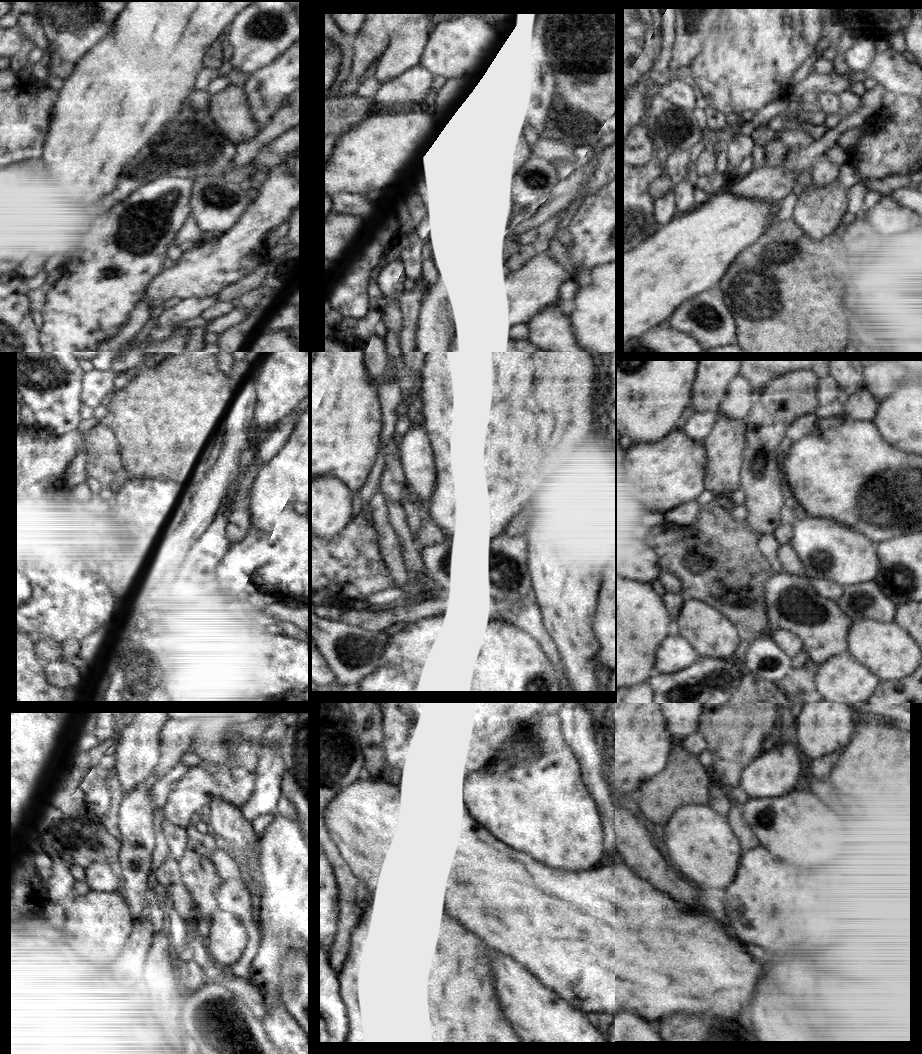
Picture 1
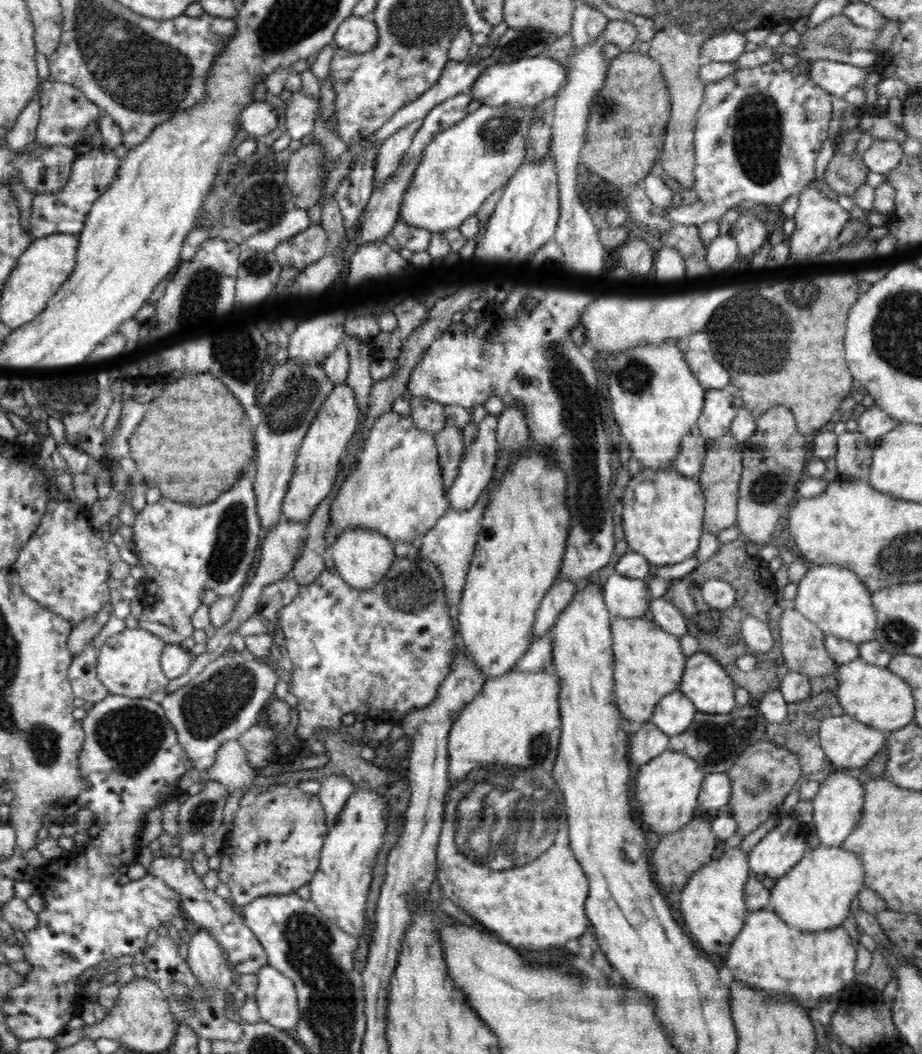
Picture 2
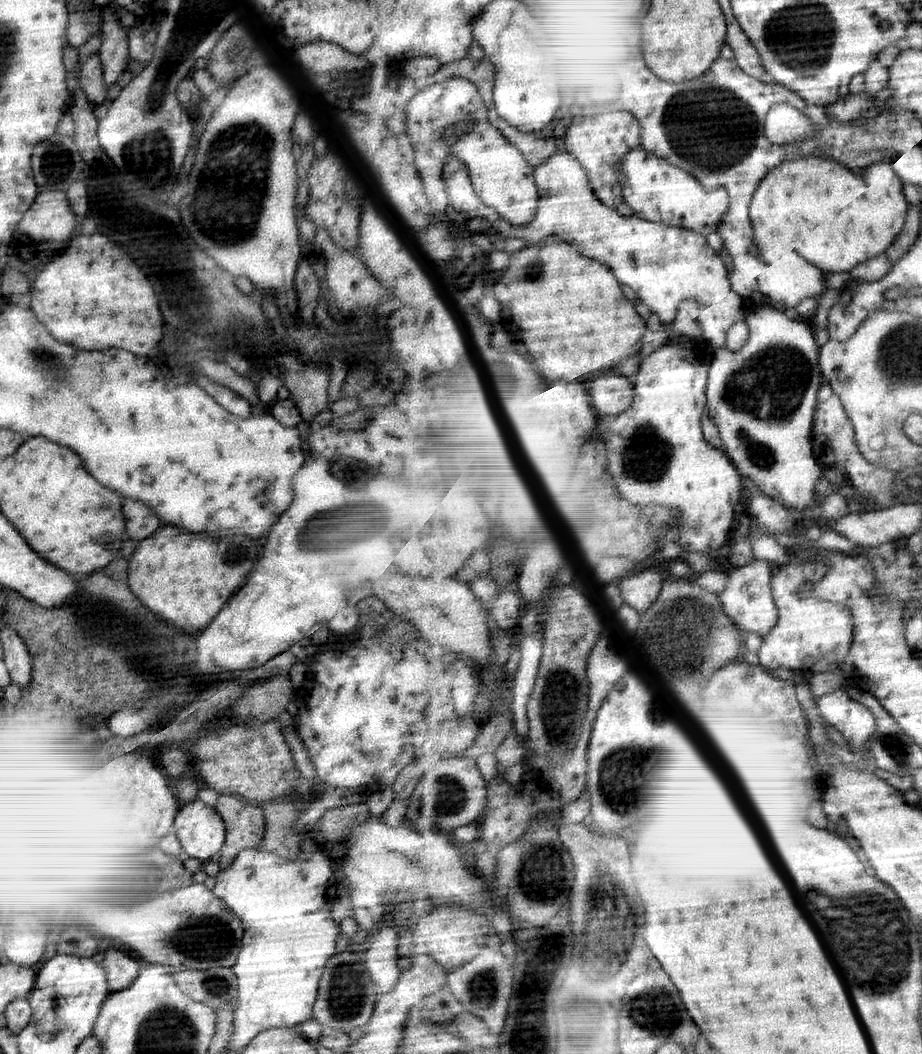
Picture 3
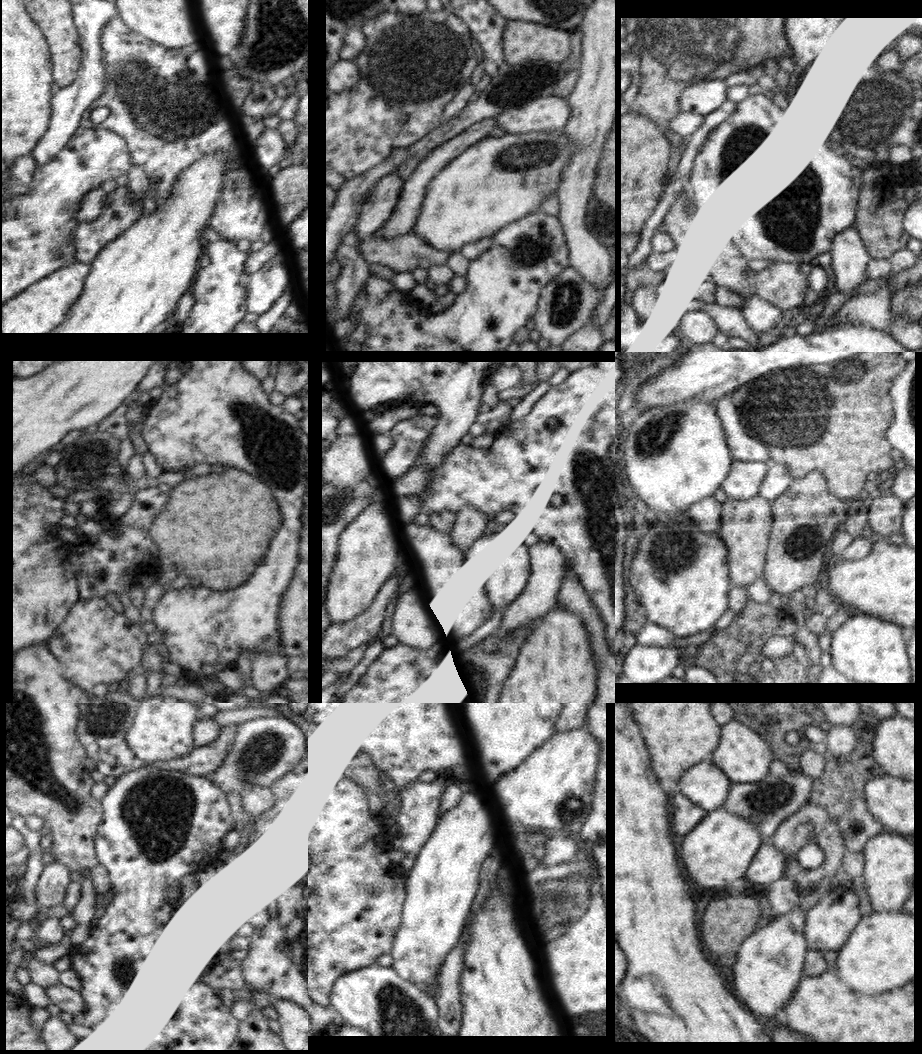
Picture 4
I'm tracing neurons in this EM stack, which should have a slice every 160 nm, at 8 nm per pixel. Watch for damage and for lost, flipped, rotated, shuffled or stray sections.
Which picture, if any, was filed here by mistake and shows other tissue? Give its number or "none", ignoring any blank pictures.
3

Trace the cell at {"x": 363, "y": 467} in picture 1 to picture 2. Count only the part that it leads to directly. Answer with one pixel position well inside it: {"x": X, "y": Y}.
{"x": 399, "y": 485}

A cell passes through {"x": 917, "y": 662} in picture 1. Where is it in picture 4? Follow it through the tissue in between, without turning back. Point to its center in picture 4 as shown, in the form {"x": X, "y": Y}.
{"x": 905, "y": 748}

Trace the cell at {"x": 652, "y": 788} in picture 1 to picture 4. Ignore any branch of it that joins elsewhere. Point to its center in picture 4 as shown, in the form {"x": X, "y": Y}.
{"x": 730, "y": 921}

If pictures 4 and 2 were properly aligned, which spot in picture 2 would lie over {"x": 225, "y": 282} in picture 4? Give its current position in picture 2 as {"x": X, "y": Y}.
{"x": 205, "y": 274}

